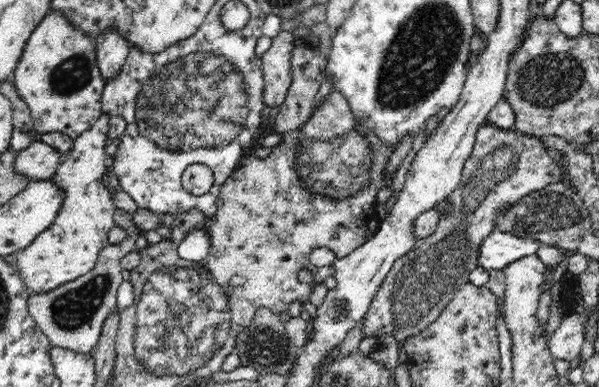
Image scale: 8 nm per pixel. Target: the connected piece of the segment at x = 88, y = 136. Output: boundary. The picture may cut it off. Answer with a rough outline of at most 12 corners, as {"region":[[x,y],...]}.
{"region":[[109,114],[74,139],[57,217],[16,268],[30,293],[89,273],[115,227]]}

